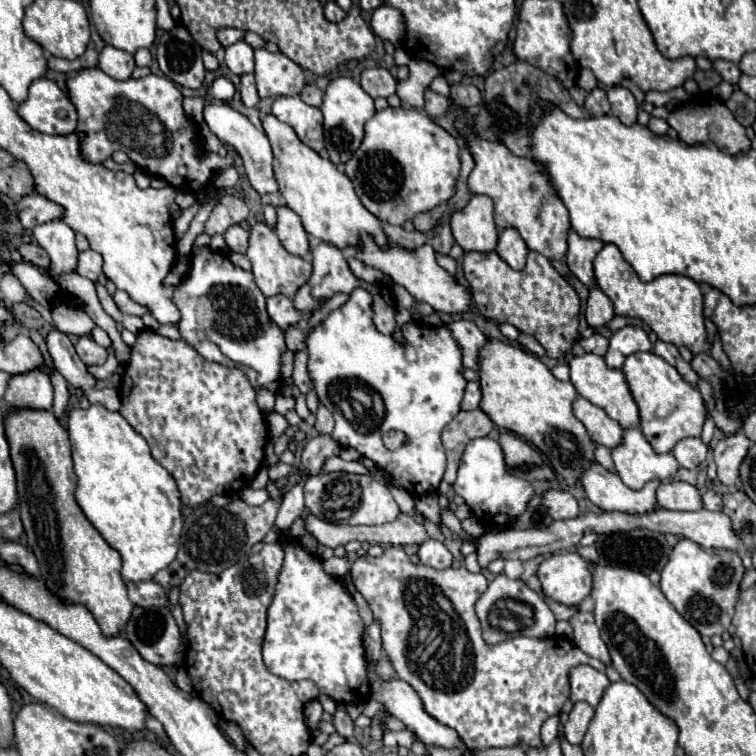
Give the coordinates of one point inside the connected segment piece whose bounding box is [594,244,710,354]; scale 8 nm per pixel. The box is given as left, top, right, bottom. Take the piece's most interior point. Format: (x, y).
(671, 305)

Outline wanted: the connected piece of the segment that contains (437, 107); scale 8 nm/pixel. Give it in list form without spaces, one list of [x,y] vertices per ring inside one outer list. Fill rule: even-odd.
[[[428,88],[426,90],[426,112],[430,116],[442,116],[446,112],[446,108],[448,108],[448,98],[436,94]]]

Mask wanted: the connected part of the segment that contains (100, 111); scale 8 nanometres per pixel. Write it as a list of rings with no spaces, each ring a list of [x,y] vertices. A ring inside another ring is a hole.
[[[82,68],[66,80],[72,104],[78,110],[80,156],[90,164],[100,164],[114,152],[122,150],[128,158],[152,176],[164,178],[178,190],[198,194],[210,176],[234,164],[234,154],[226,158],[196,150],[194,124],[182,110],[182,94],[168,78],[150,74],[134,80],[114,80],[100,68]]]

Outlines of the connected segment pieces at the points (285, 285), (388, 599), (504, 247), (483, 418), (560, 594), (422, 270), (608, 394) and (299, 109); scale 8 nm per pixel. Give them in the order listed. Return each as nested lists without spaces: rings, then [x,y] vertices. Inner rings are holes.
[[[258,222],[256,226],[252,226],[246,258],[252,262],[254,280],[256,280],[258,288],[262,290],[264,296],[284,294],[288,298],[294,298],[296,290],[310,278],[310,272],[312,272],[312,264],[302,260],[300,256],[294,256],[294,254],[286,252],[284,246],[280,244],[276,232],[270,226],[266,226],[264,222]]]
[[[388,546],[388,548],[384,548],[384,554],[378,556],[378,558],[368,556],[368,554],[360,556],[360,558],[352,564],[350,574],[352,574],[352,580],[354,580],[356,590],[358,590],[358,592],[364,596],[364,600],[368,602],[368,606],[370,606],[370,610],[372,610],[372,614],[374,614],[374,622],[380,624],[380,630],[382,630],[382,648],[384,648],[388,660],[392,662],[392,666],[396,668],[396,676],[398,676],[400,680],[408,682],[408,684],[418,692],[418,696],[420,696],[420,700],[422,700],[422,704],[424,704],[424,710],[426,710],[434,720],[438,720],[440,724],[456,730],[458,736],[460,736],[460,740],[462,740],[470,750],[480,750],[480,748],[488,748],[488,746],[514,746],[514,744],[518,744],[518,742],[522,742],[522,744],[526,744],[526,746],[532,746],[532,748],[534,748],[534,746],[540,746],[540,744],[542,744],[542,740],[540,740],[540,728],[542,728],[542,724],[544,724],[550,716],[556,716],[556,714],[562,710],[564,702],[568,700],[568,694],[570,694],[568,670],[574,668],[574,666],[578,666],[578,664],[590,664],[592,668],[596,668],[596,670],[600,670],[600,672],[604,670],[604,664],[602,664],[600,660],[584,654],[580,648],[576,648],[576,644],[574,644],[572,640],[562,638],[562,636],[558,636],[558,640],[556,640],[556,638],[546,638],[546,640],[542,640],[542,638],[518,636],[518,638],[500,642],[500,644],[496,644],[496,646],[488,646],[488,644],[482,640],[480,622],[478,622],[478,616],[476,616],[476,612],[474,612],[474,604],[476,604],[476,600],[480,598],[480,594],[484,592],[484,588],[488,586],[488,580],[486,580],[482,574],[472,574],[472,572],[468,572],[464,566],[458,568],[458,570],[446,568],[446,570],[440,570],[440,572],[438,572],[438,570],[434,570],[434,568],[430,568],[430,566],[424,566],[424,564],[412,564],[410,558],[408,558],[408,554],[404,552],[404,548],[400,548],[400,546]]]
[[[504,228],[504,230],[500,232],[496,252],[498,252],[498,256],[500,256],[508,266],[512,266],[514,270],[524,268],[524,264],[526,264],[528,248],[526,248],[522,236],[516,232],[516,228]]]
[[[460,410],[454,416],[454,420],[444,428],[442,444],[446,450],[446,458],[448,458],[444,480],[448,484],[452,484],[456,480],[456,470],[458,470],[458,462],[460,462],[460,456],[464,452],[464,446],[472,438],[488,436],[488,432],[492,428],[494,428],[494,424],[490,422],[490,418],[482,410],[470,410],[470,412]]]
[[[556,552],[538,566],[542,592],[566,606],[578,606],[592,588],[592,572],[588,560],[578,552]]]
[[[362,234],[358,246],[354,246],[356,250],[356,258],[376,270],[382,270],[384,274],[388,274],[396,284],[404,286],[416,302],[428,302],[436,312],[446,312],[446,314],[456,314],[456,312],[464,312],[470,308],[472,300],[468,290],[464,290],[464,286],[456,284],[454,278],[436,264],[434,258],[434,250],[430,244],[424,244],[424,248],[416,248],[416,252],[408,252],[408,248],[400,248],[396,244],[388,244],[388,248],[380,248],[374,242],[374,236]]]
[[[588,352],[582,354],[582,356],[576,356],[570,362],[570,382],[574,384],[574,388],[580,396],[590,400],[594,406],[602,408],[622,428],[632,428],[632,426],[640,424],[640,412],[638,412],[638,406],[636,406],[636,402],[630,394],[630,388],[626,384],[626,378],[624,378],[622,370],[608,368],[602,356],[588,354]]]
[[[278,96],[272,104],[272,114],[278,120],[290,124],[306,146],[316,150],[322,158],[328,158],[324,152],[324,118],[320,108],[304,104],[300,96]]]

